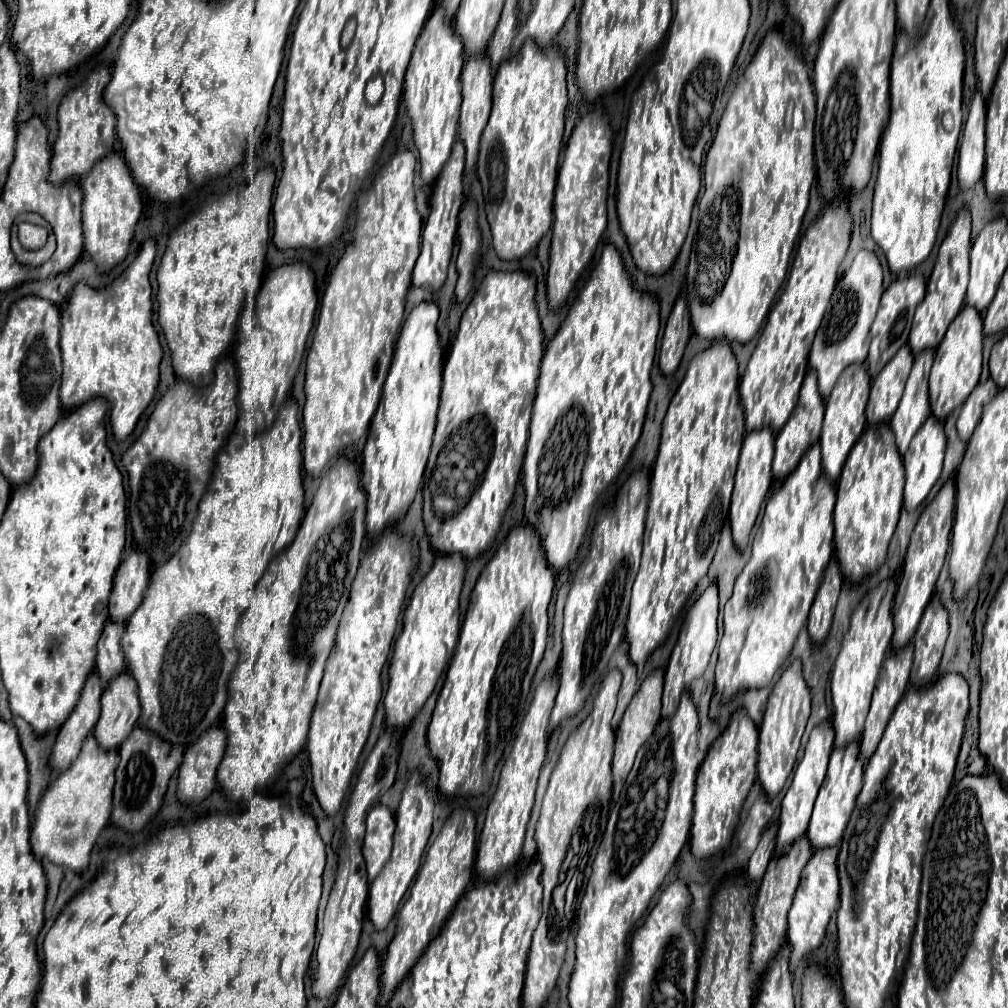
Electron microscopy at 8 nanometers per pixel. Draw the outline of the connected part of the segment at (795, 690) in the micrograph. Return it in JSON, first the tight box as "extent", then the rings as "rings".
{"extent":[758,660,810,798],"rings":[[[794,660],[788,670],[776,682],[768,706],[764,712],[764,720],[760,724],[760,740],[758,740],[758,782],[764,788],[768,798],[774,798],[786,784],[800,748],[800,738],[806,728],[806,720],[810,714],[810,690],[802,676],[800,660]]]}

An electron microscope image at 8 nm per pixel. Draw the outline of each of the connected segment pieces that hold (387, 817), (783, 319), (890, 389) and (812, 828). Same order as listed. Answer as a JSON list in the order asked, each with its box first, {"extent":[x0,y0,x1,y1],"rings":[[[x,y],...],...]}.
[{"extent":[362,804,396,882],"rings":[[[378,804],[376,808],[370,810],[366,820],[366,836],[362,844],[362,854],[366,860],[370,882],[380,874],[380,870],[390,858],[394,828],[396,828],[396,820],[388,806]]]},{"extent":[744,202,852,434],"rings":[[[846,202],[826,206],[820,218],[806,230],[794,256],[794,264],[788,282],[785,283],[784,292],[780,294],[772,312],[768,314],[766,328],[746,368],[744,378],[760,378],[760,384],[764,384],[760,392],[760,398],[766,402],[764,426],[772,428],[774,434],[778,434],[784,428],[784,422],[790,418],[798,402],[798,390],[808,368],[808,352],[814,334],[824,318],[834,286],[838,282],[838,266],[846,254],[850,232],[852,218],[848,214]]]},{"extent":[866,346,914,426],"rings":[[[902,346],[896,358],[892,358],[892,362],[888,362],[888,366],[884,366],[884,370],[874,378],[870,400],[866,406],[868,426],[890,422],[902,398],[904,384],[908,380],[912,364],[914,364],[914,356],[910,348]]]},{"extent":[808,742,862,850],"rings":[[[852,742],[850,746],[836,748],[832,752],[828,774],[826,774],[826,780],[824,780],[820,792],[818,792],[812,820],[808,826],[808,840],[812,842],[814,850],[832,848],[832,846],[840,844],[842,834],[848,824],[848,818],[856,806],[856,796],[858,796],[860,788],[862,788],[862,766],[858,760],[858,744]]]}]

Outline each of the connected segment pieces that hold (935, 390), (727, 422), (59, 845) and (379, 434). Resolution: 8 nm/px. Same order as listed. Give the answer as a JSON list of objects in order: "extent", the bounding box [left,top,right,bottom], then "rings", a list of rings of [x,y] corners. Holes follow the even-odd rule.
[{"extent":[930,306,982,422],"rings":[[[964,306],[960,314],[950,324],[942,344],[936,350],[934,366],[930,372],[930,408],[932,416],[940,422],[946,420],[946,416],[962,406],[970,392],[976,388],[980,374],[982,374],[982,316],[976,308]]]},{"extent":[626,342,746,672],"rings":[[[716,342],[692,358],[664,418],[660,450],[652,469],[640,572],[632,588],[626,622],[628,654],[640,672],[648,656],[666,640],[684,602],[712,564],[710,550],[702,550],[702,528],[704,536],[710,534],[712,540],[714,530],[722,528],[728,518],[738,458],[746,435],[738,394],[739,378],[738,362],[728,342]],[[668,542],[672,548],[672,582],[664,584],[658,582],[656,552],[664,550]]]},{"extent":[30,734,120,872],"rings":[[[92,734],[86,738],[80,756],[68,770],[60,772],[50,782],[40,800],[30,836],[32,852],[36,858],[50,858],[54,864],[74,872],[88,868],[92,848],[112,814],[112,788],[118,762],[120,756],[116,750],[104,752],[98,748],[98,742]]]},{"extent":[362,302,442,544],"rings":[[[422,302],[406,318],[382,390],[380,406],[370,424],[362,464],[362,486],[368,494],[366,528],[370,544],[376,542],[390,522],[396,522],[408,514],[408,508],[422,484],[442,390],[442,346],[436,332],[438,314],[440,310],[434,302]]]}]

